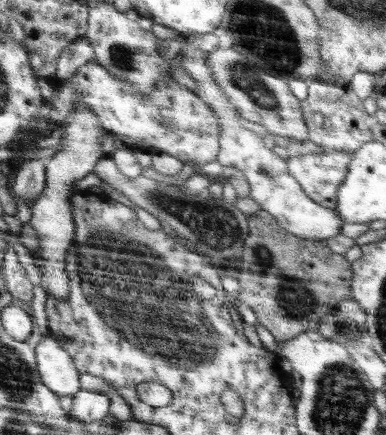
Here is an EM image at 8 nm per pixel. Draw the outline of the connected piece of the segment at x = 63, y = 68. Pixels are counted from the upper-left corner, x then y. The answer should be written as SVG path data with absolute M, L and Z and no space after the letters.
M85 37L76 40L62 50L60 57L57 59L56 74L54 74L52 81L57 84L57 82L72 78L78 67L82 67L84 63L94 59L95 55L90 41Z

